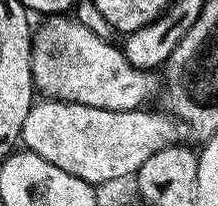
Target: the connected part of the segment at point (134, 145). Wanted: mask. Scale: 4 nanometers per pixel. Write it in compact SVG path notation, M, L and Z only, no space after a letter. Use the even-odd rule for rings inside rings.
M56 99L40 101L32 104L25 117L20 135L22 146L92 185L139 171L153 153L184 144L191 135L187 125L162 110L147 111L142 107L113 111Z

